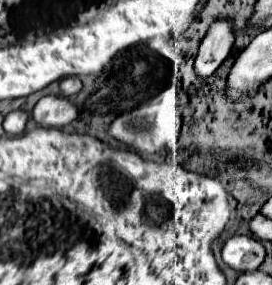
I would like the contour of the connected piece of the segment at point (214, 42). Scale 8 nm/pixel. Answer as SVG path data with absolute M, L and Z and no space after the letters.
M217 20L211 24L207 36L201 42L199 54L195 58L195 74L199 80L209 78L221 66L221 62L231 52L233 40L235 36L231 32L229 20Z

